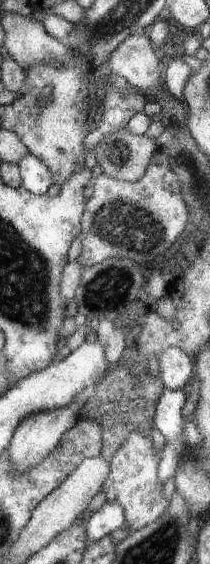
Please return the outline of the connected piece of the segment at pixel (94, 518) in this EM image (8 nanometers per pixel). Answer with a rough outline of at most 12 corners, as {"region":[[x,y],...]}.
{"region":[[106,500],[88,516],[86,548],[121,534],[125,511]]}

